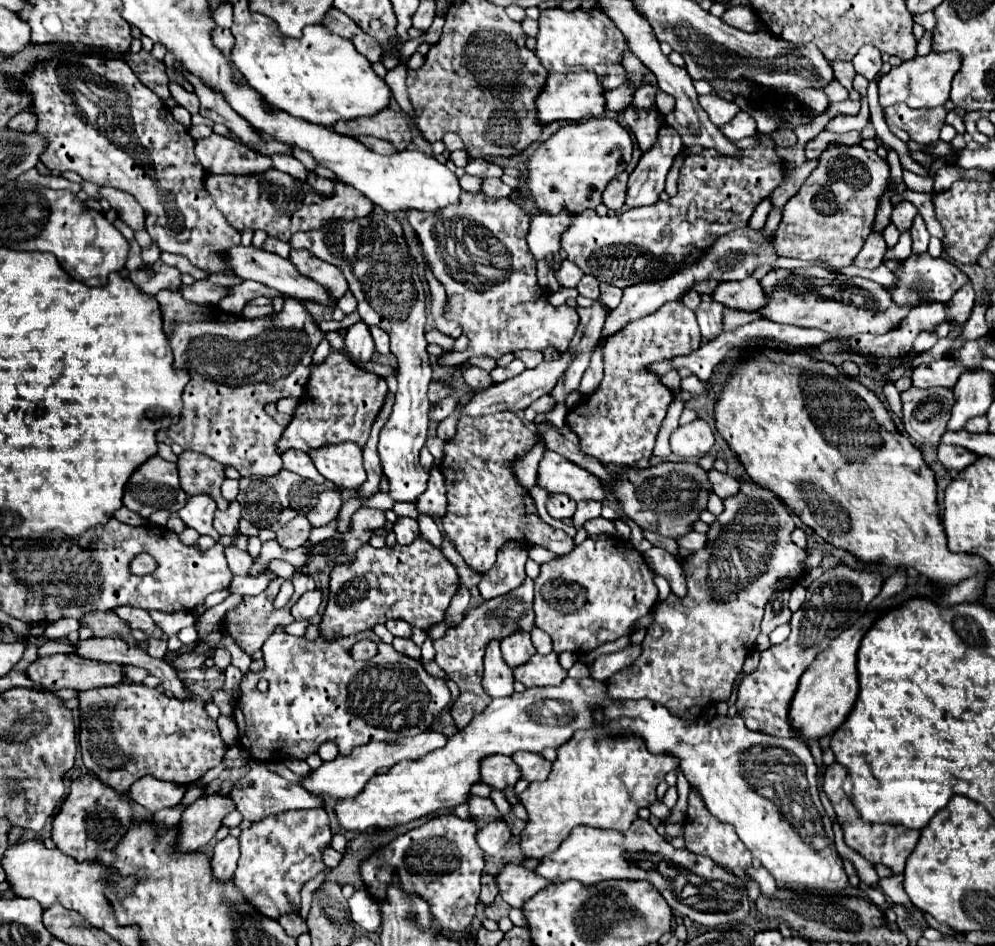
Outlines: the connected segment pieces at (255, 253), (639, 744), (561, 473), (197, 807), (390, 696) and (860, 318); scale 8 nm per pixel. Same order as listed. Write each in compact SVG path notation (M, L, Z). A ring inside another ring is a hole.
M235 245L227 251L227 263L233 269L235 275L239 275L241 279L251 279L251 281L259 281L267 287L275 287L277 291L289 295L289 297L299 297L299 299L315 299L321 305L327 303L335 303L335 299L331 299L331 295L327 295L327 291L323 291L323 287L315 287L315 283L311 283L311 279L303 279L295 267L291 267L289 259L283 259L275 253L257 249L257 247L243 247L243 245Z
M599 725L591 731L577 731L557 749L557 755L549 779L531 783L519 795L521 805L527 809L527 823L521 831L525 859L541 859L555 851L577 825L627 831L637 819L637 811L657 799L655 787L667 771L677 769L675 757L651 755L643 741L631 735L611 739L601 733Z
M547 451L539 465L537 485L549 493L567 493L575 501L605 501L607 497L607 487L599 477L553 451Z
M213 793L191 803L181 819L179 851L199 851L205 847L219 831L227 813L235 809L235 801L229 795Z
M275 629L261 649L265 671L245 675L241 697L235 705L235 721L241 747L263 763L273 763L281 755L307 759L325 741L333 741L339 753L349 755L353 747L373 739L391 741L399 737L377 735L377 721L381 729L417 735L429 729L437 713L451 701L443 679L431 677L421 661L397 653L393 645L385 645L373 631L333 641L321 637L307 641L305 637L293 637L283 629ZM361 639L371 639L379 645L379 653L369 661L355 661L349 655L349 647ZM259 679L269 683L265 693L257 689Z
M805 267L805 269L775 269L761 279L769 303L759 309L759 313L775 323L787 323L805 329L821 329L831 335L857 335L873 333L881 335L899 327L899 323L909 315L911 307L899 307L887 289L881 285L859 279L845 277L841 273L829 273L823 267ZM855 297L863 297L865 305L857 307Z

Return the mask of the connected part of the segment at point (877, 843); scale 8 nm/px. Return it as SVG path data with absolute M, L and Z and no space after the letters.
M831 763L831 765L827 767L827 771L825 771L825 785L823 785L823 789L825 789L825 793L827 793L827 797L829 797L835 813L837 813L837 821L839 821L841 827L843 827L845 843L847 843L853 851L857 851L861 857L865 857L869 863L873 863L873 865L875 865L875 863L883 863L883 865L887 865L895 875L897 875L897 873L903 873L905 861L907 861L907 857L911 855L911 851L915 849L921 833L919 833L919 831L911 831L911 829L907 829L907 827L903 827L903 825L865 823L865 821L861 819L861 815L857 813L855 805L851 803L851 797L849 797L847 791L843 789L845 779L847 779L847 769L845 769L843 765L839 765L839 763Z

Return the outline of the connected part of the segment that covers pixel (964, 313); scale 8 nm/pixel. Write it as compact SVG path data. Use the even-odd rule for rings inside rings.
M972 284L964 285L951 299L946 302L948 306L947 321L951 324L964 325L971 315L975 303L975 291Z

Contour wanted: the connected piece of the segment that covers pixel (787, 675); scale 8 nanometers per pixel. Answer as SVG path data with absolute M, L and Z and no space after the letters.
M835 565L833 569L823 571L809 587L807 599L803 607L793 613L789 625L791 635L779 645L771 645L761 653L759 667L741 681L737 695L737 711L743 715L747 727L753 731L763 731L767 735L793 737L797 739L797 731L789 723L789 707L791 699L797 691L799 677L811 665L819 651L827 649L829 643L849 629L871 605L871 601L879 595L883 585L883 575L873 569L851 569L847 565Z

